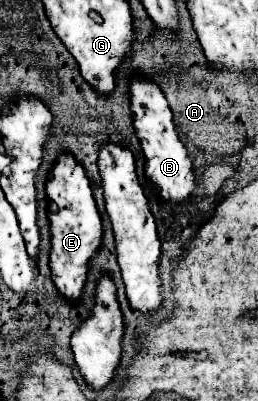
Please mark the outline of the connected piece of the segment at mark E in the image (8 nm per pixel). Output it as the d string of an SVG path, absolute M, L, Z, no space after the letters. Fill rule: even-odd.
M62 152L56 164L46 174L46 196L48 196L48 222L50 222L50 272L56 288L70 300L78 302L90 258L100 250L102 242L102 222L92 196L90 180L84 168L76 162L70 152ZM84 208L90 208L84 214Z

